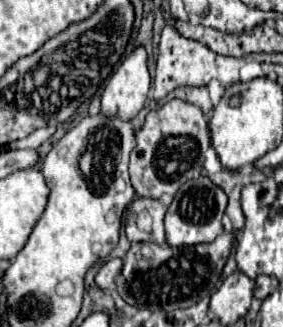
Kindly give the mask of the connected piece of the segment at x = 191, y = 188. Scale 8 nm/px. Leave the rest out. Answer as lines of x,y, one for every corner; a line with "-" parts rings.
207,176
187,180
173,196
171,206
165,214
165,236
169,246
193,246
201,242
213,242
223,232
223,212
227,208
225,192
215,186

